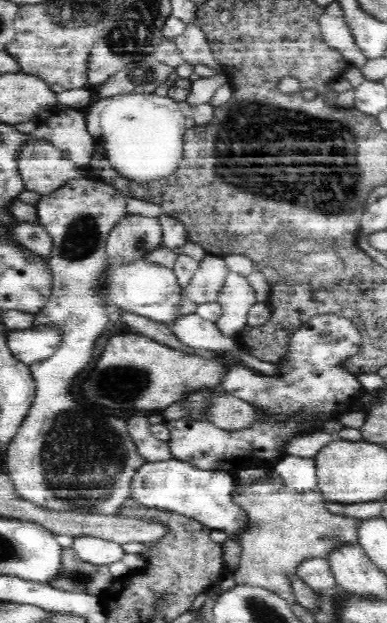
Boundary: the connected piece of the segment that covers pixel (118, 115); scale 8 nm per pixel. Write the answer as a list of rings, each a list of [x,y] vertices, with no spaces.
[[[154,93],[120,94],[100,98],[83,110],[86,114],[86,131],[106,148],[106,156],[122,176],[148,182],[170,176],[182,160],[186,117],[178,102],[168,95]]]

